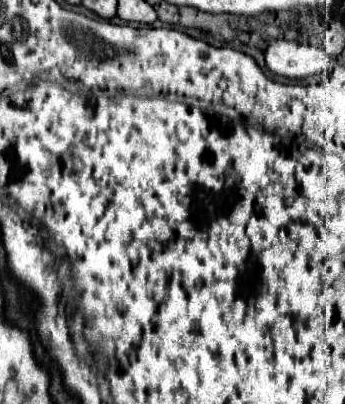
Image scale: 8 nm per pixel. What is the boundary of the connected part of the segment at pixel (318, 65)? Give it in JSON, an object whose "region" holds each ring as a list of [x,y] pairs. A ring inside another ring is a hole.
{"region":[[[286,40],[272,42],[266,48],[264,58],[268,70],[284,78],[314,76],[320,74],[328,64],[328,56],[322,48],[312,44],[286,42]]]}

